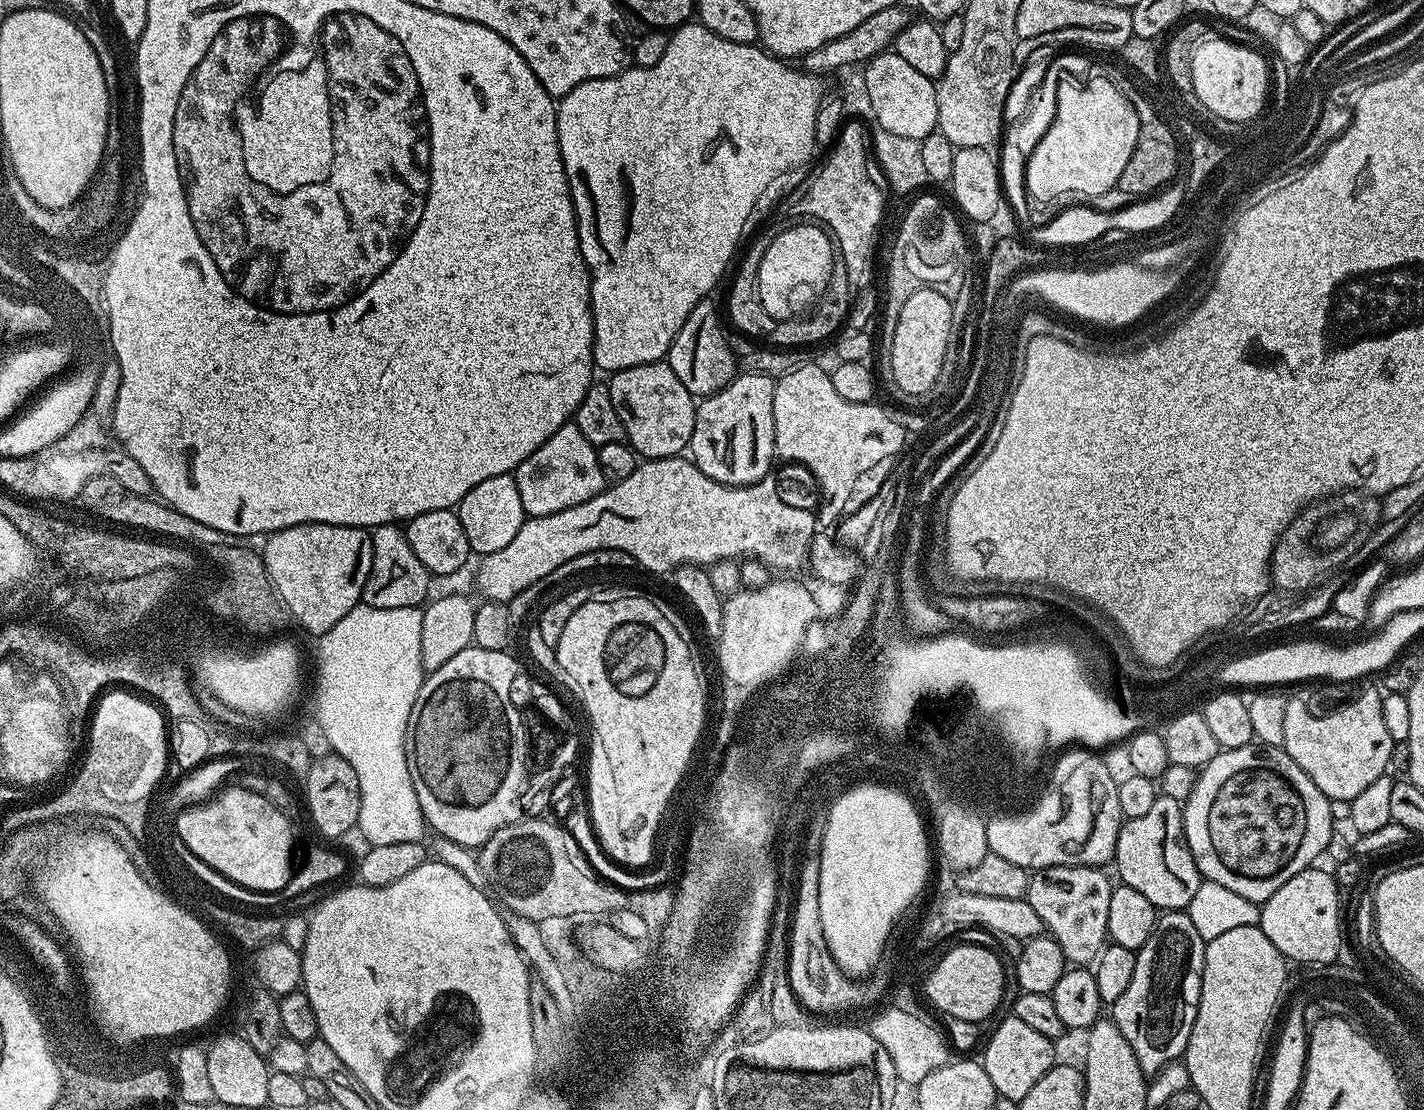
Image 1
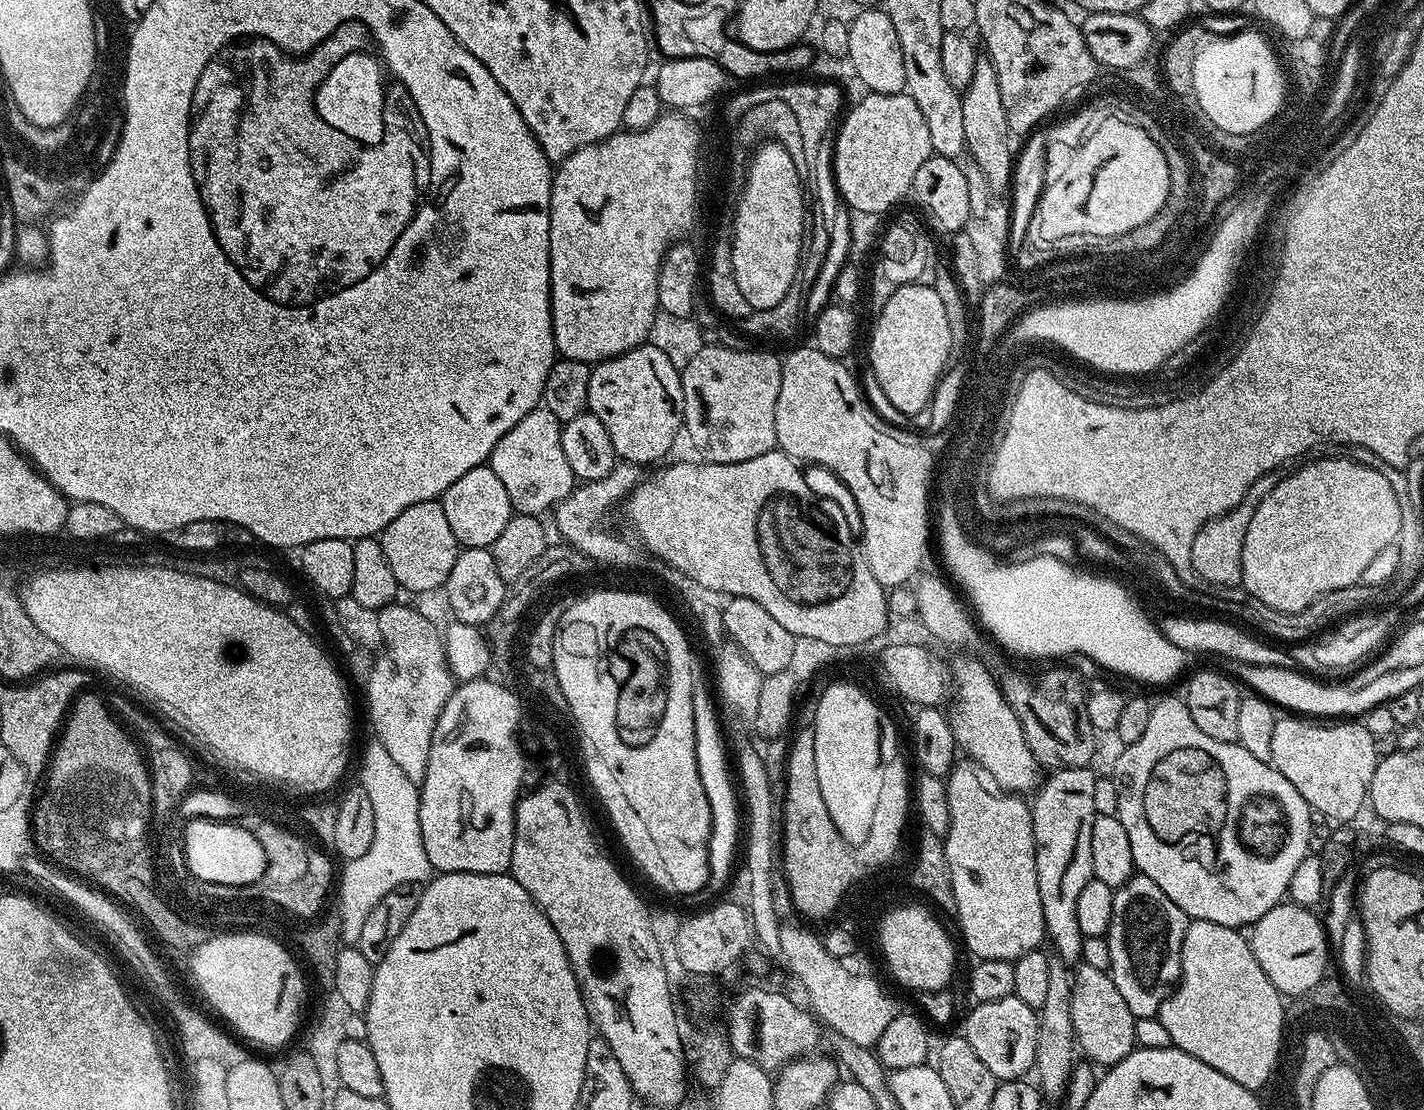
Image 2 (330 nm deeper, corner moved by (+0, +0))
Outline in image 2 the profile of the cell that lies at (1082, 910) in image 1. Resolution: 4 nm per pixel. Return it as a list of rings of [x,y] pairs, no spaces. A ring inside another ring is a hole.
[[[1091,767],[1058,768],[1052,776],[1039,785],[1035,793],[1036,801],[1031,801],[1032,829],[1036,843],[1036,873],[1038,874],[1038,894],[1042,898],[1042,918],[1047,943],[1052,943],[1051,951],[1065,962],[1080,960],[1082,942],[1085,936],[1078,930],[1078,894],[1094,877],[1090,862],[1090,830],[1094,826],[1096,812],[1094,808],[1094,784],[1097,776]]]

